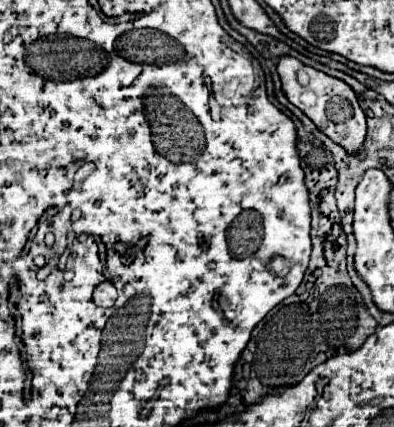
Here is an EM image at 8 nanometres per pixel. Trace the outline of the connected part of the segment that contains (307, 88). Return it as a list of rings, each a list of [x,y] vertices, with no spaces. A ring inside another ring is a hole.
[[[284,55],[278,59],[276,71],[280,75],[282,91],[284,91],[286,99],[292,105],[296,105],[308,119],[312,119],[312,123],[324,135],[328,135],[334,143],[344,147],[348,151],[348,155],[358,155],[358,151],[362,149],[364,139],[366,139],[366,115],[358,105],[356,93],[344,81],[334,79],[312,67],[306,67],[290,55]]]

